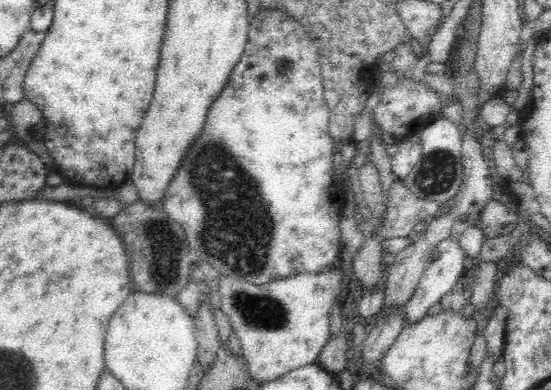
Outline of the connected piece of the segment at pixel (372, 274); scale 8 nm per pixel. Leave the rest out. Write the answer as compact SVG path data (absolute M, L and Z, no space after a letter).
M373 237L367 238L361 250L355 254L353 262L353 273L360 282L362 290L373 290L382 285L385 271L380 241L375 244Z

